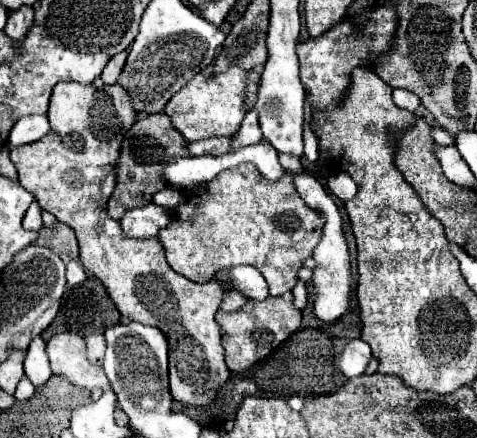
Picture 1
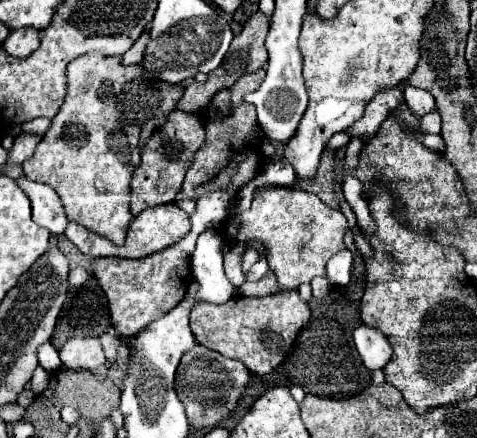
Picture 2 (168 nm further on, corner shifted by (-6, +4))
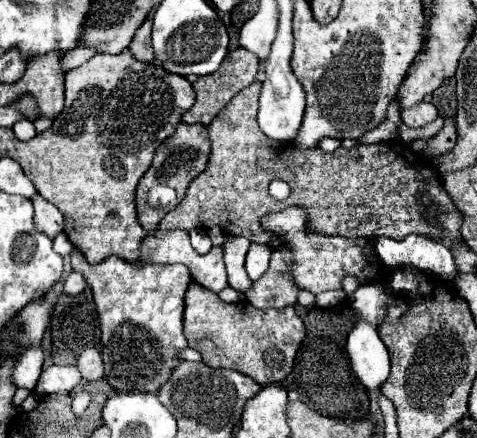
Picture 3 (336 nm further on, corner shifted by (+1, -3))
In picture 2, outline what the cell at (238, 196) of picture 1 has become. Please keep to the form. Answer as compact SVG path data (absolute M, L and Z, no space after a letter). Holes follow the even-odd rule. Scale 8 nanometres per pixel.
M279 186L257 190L253 194L251 208L229 216L221 224L219 232L227 236L229 226L237 226L237 238L229 238L231 242L261 242L269 270L275 274L279 286L283 290L295 290L303 282L311 282L315 276L325 276L327 260L345 248L343 234L347 220L343 212L327 206L319 196L305 190Z

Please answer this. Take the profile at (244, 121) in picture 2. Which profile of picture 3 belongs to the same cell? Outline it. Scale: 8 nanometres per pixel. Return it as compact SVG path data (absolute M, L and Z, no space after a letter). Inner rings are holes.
M254 81L250 87L242 89L230 103L220 111L214 121L208 125L210 131L210 143L212 153L208 167L202 175L198 175L188 191L182 203L168 213L160 221L160 231L172 231L180 227L182 231L202 229L208 231L212 225L220 227L228 235L242 235L250 239L252 243L264 243L270 245L272 241L280 239L278 233L270 233L262 227L258 221L260 217L268 213L278 213L284 207L304 207L308 217L308 229L322 235L342 235L342 237L390 237L390 239L404 239L410 233L428 235L446 247L460 243L460 211L452 205L446 189L442 187L440 177L436 175L436 167L420 155L414 153L410 147L404 147L400 143L378 143L378 145L360 145L354 149L338 147L334 153L324 153L320 149L298 149L294 143L280 143L270 137L266 137L256 121L258 113L258 95L260 95L260 81ZM272 179L282 179L290 185L290 197L284 201L276 201L268 193L268 185ZM430 193L432 201L440 207L440 225L430 225L422 217L422 203L420 195Z

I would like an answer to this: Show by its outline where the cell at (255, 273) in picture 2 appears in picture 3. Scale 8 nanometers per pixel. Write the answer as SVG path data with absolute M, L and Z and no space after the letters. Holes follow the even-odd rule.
M256 243L250 245L248 255L246 255L246 271L252 281L260 279L264 275L264 271L268 269L270 253L272 253L272 249L268 245L256 245Z

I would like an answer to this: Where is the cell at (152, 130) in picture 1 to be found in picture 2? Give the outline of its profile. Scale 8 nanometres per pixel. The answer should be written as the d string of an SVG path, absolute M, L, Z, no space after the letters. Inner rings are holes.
M173 110L167 116L167 122L161 128L157 128L151 134L151 138L145 142L141 150L141 162L133 172L133 180L131 180L131 214L133 216L145 208L175 200L177 192L183 186L185 172L191 166L193 154L197 148L201 148L203 140L205 140L205 124L195 114Z

